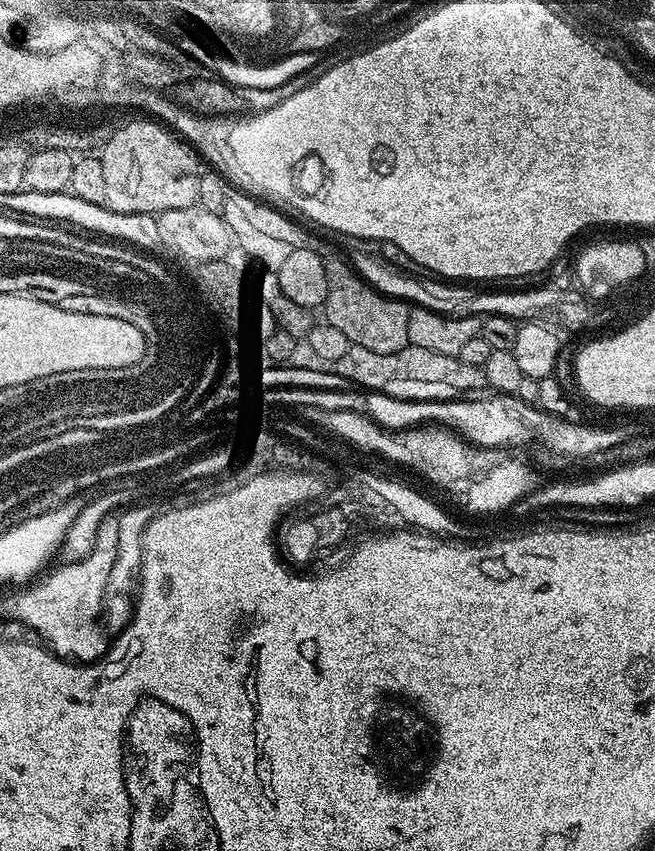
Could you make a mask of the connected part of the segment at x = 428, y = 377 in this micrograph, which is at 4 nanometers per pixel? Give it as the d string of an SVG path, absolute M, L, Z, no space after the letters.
M351 345L342 358L330 364L331 371L344 378L349 385L364 388L368 392L390 394L399 400L428 400L428 386L424 384L446 384L448 390L458 390L462 386L462 368L458 366L459 356L434 354L434 350L422 350L411 346L398 350L394 354L374 354L374 350L366 350L366 346Z

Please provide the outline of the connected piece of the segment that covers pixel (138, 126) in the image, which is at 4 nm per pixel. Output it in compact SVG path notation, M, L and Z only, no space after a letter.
M147 119L132 120L103 141L98 157L106 181L107 207L116 212L159 214L195 205L202 171L197 153L175 131Z

